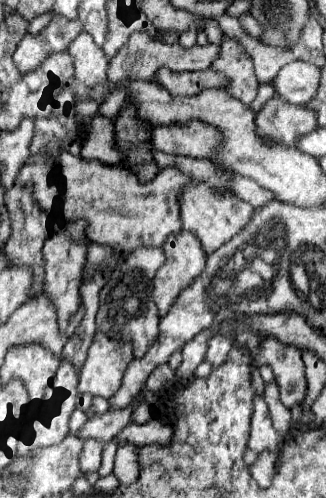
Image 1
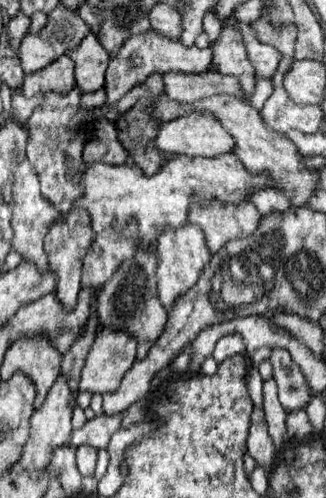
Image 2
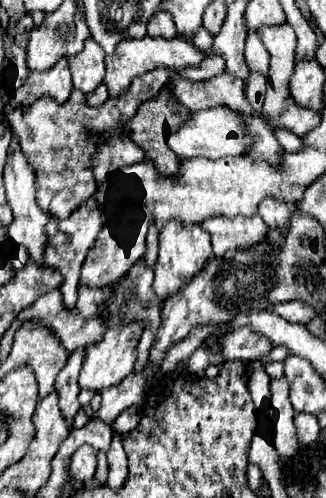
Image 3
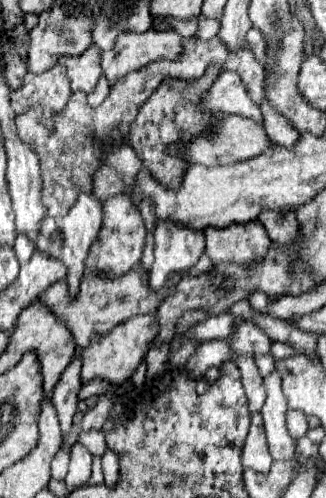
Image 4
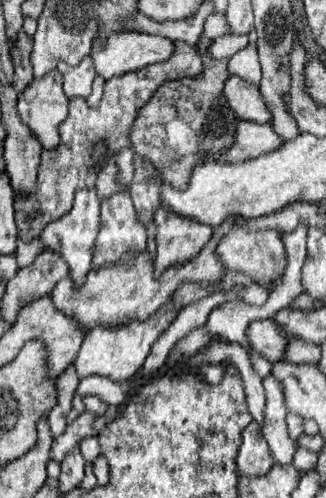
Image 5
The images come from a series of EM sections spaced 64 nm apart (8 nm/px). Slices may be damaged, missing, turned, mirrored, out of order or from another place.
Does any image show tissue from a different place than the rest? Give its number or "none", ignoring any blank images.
none

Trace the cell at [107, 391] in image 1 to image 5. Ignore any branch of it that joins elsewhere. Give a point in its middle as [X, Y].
[121, 354]

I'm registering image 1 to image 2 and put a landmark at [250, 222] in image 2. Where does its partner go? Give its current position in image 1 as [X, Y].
[249, 224]

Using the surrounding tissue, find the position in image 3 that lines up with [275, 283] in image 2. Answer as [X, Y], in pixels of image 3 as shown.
[283, 284]

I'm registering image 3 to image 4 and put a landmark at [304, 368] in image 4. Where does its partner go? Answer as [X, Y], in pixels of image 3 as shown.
[312, 371]

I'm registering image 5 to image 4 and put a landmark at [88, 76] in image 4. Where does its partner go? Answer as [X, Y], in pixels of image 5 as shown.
[86, 79]

